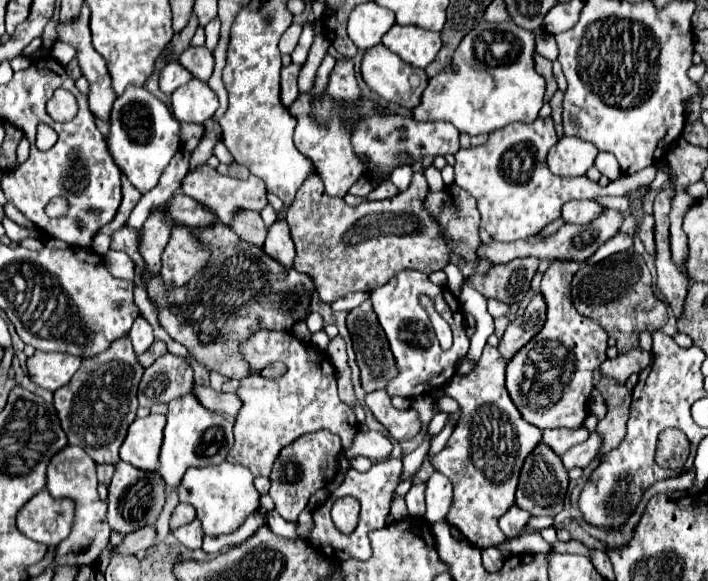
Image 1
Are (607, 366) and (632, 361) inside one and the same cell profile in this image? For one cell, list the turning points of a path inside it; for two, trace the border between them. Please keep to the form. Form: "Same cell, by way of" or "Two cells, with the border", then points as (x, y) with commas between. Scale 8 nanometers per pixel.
Same cell, by way of (620, 369)

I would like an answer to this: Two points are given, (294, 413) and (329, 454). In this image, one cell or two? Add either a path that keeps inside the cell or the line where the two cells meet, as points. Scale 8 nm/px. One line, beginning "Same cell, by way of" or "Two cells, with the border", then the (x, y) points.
Two cells, with the border (270, 477), (273, 464), (279, 452), (285, 446), (292, 444), (297, 438), (305, 434), (318, 432), (319, 430), (330, 430), (340, 436), (344, 451)

